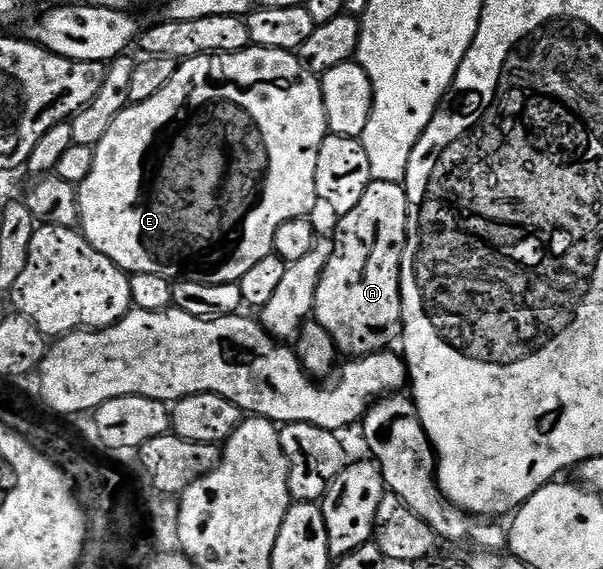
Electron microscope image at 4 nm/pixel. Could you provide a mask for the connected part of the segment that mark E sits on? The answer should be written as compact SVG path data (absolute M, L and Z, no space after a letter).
M251 45L242 51L181 60L176 73L172 73L172 81L168 81L168 85L164 85L164 89L160 89L156 97L148 97L148 101L131 103L125 107L94 148L92 169L88 177L77 184L80 209L78 222L82 236L89 241L92 249L100 249L100 253L104 253L108 261L130 275L156 273L156 277L183 283L196 281L200 285L237 284L240 277L248 273L248 269L253 269L263 257L272 254L276 229L280 229L284 221L305 219L314 206L319 206L320 200L316 193L316 157L327 134L322 80L298 60L295 52Z

